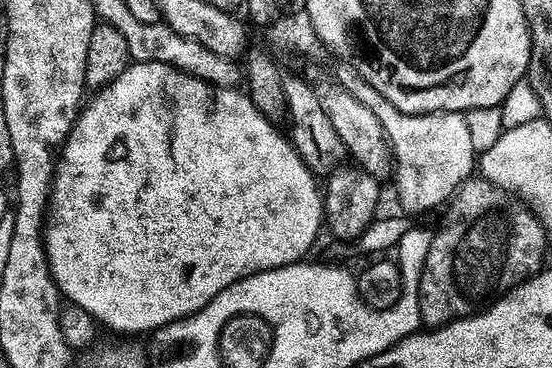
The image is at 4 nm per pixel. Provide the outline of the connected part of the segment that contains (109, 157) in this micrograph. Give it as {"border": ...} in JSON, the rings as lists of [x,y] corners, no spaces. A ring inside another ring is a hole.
{"border":[[[118,84],[102,87],[102,89],[96,93],[99,95],[97,95],[91,103],[88,101],[86,105],[82,107],[79,117],[75,119],[75,127],[71,129],[71,133],[67,135],[67,141],[63,144],[61,153],[57,158],[57,167],[54,171],[54,187],[51,189],[49,221],[45,226],[45,243],[49,269],[55,278],[55,283],[57,283],[59,287],[62,297],[66,299],[68,303],[81,305],[81,307],[85,308],[90,314],[91,302],[131,302],[131,310],[135,310],[135,308],[137,308],[137,310],[187,310],[192,316],[195,316],[199,314],[199,310],[205,309],[222,290],[229,289],[234,282],[239,282],[242,278],[247,277],[247,279],[250,279],[263,270],[275,270],[279,266],[292,265],[306,255],[303,253],[314,244],[315,237],[319,234],[319,225],[323,226],[325,222],[324,191],[321,189],[321,186],[315,183],[315,178],[311,175],[310,168],[303,163],[302,156],[291,147],[290,140],[287,139],[277,127],[271,126],[270,120],[259,111],[262,109],[260,109],[250,93],[242,90],[242,94],[238,88],[232,88],[229,93],[227,93],[227,102],[221,102],[221,84],[213,84],[211,102],[203,102],[203,118],[195,118],[195,126],[155,126],[155,116],[147,116],[149,108],[141,108],[132,114],[129,112],[129,108],[123,104],[121,98],[122,91],[122,88],[119,87]]]}

